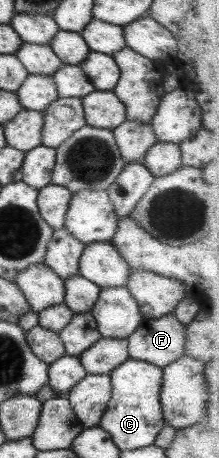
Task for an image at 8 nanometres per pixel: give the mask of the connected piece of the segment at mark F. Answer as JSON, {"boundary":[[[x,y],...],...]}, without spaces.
{"boundary":[[[172,313],[157,320],[143,318],[140,326],[126,339],[128,358],[145,361],[161,369],[184,354],[185,336],[186,326],[181,325]]]}

